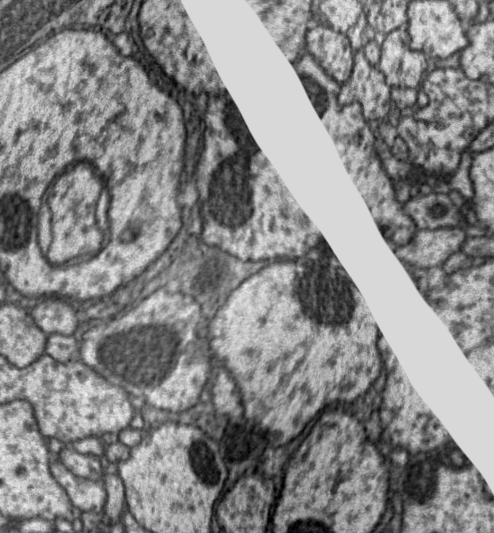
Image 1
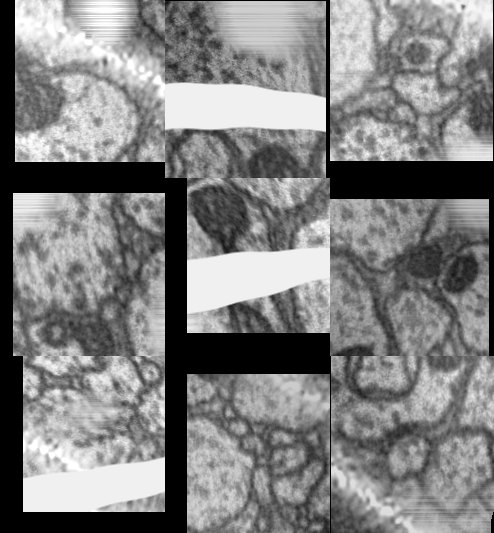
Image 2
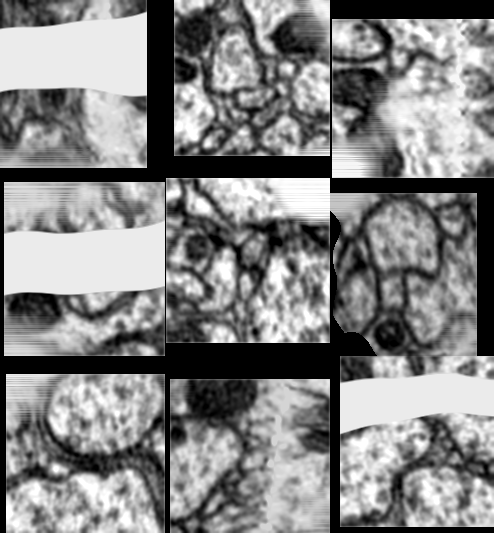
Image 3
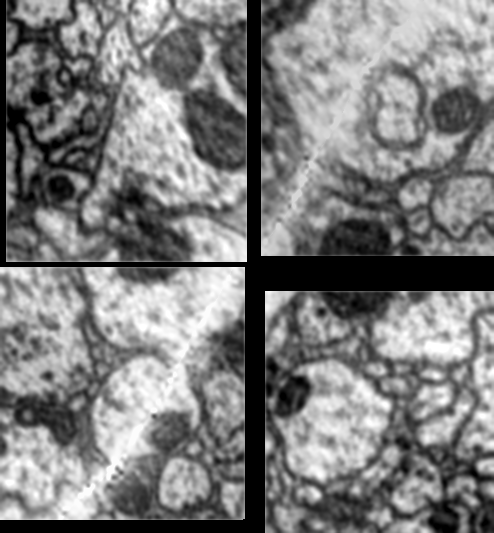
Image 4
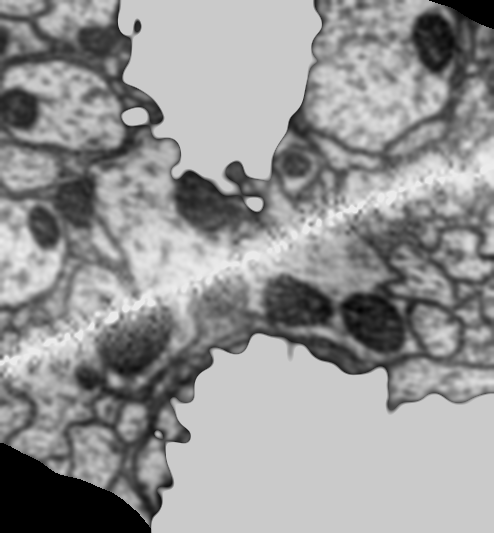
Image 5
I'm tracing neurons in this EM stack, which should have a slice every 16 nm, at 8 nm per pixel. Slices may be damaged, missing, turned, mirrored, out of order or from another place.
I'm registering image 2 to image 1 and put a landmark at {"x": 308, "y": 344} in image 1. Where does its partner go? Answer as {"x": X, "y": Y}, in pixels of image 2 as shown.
{"x": 51, "y": 143}

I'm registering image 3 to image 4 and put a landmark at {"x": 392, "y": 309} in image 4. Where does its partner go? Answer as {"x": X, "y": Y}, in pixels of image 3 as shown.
{"x": 208, "y": 430}

